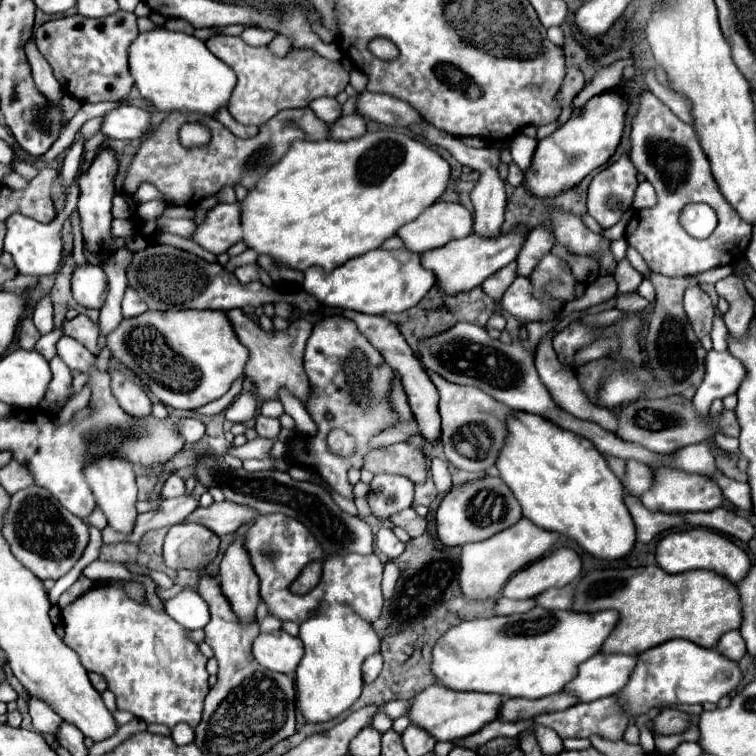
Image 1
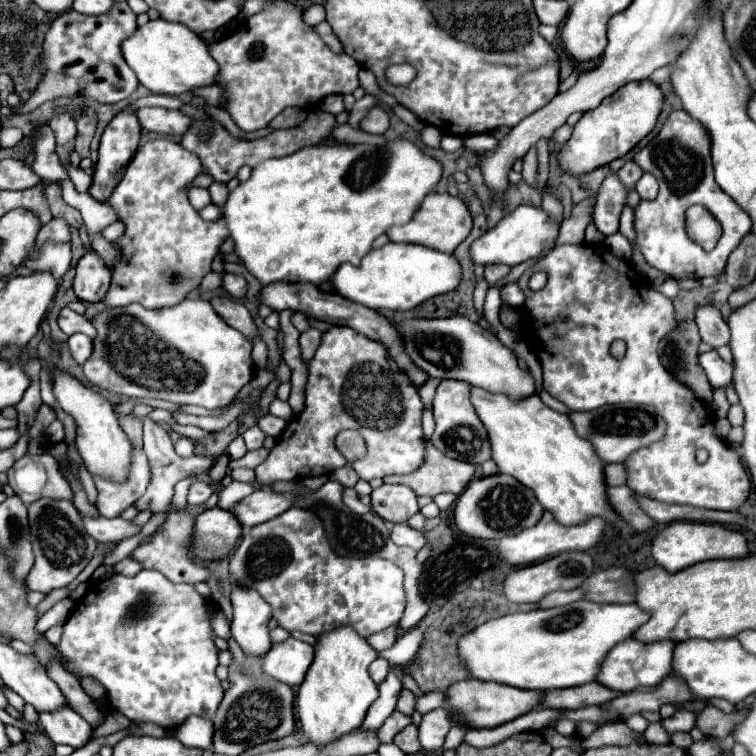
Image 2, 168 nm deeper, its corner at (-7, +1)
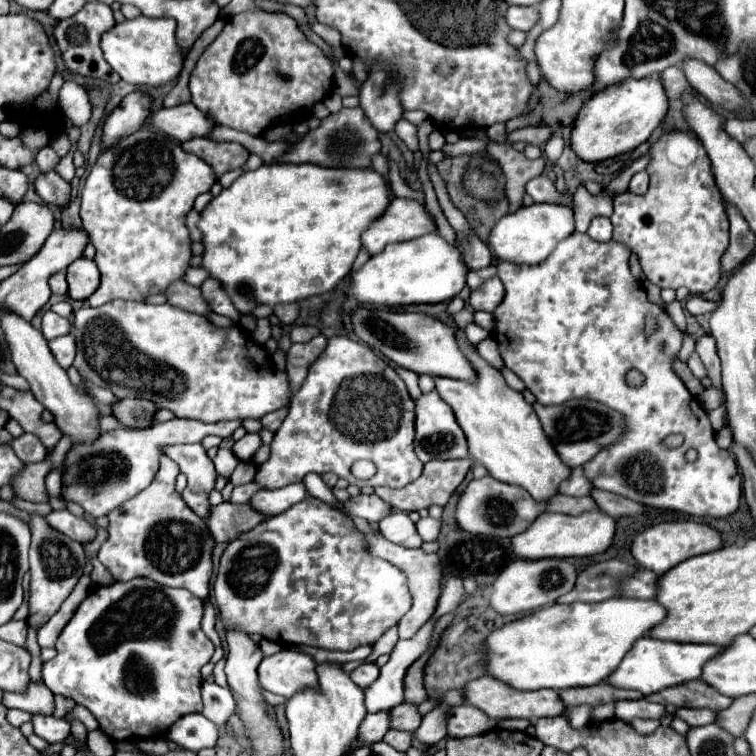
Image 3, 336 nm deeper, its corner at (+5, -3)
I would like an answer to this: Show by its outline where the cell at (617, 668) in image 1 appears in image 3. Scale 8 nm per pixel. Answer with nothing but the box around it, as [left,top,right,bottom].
[608,637,722,695]

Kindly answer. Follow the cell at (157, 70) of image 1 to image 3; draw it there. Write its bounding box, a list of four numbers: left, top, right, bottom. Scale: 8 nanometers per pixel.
[102,14,184,87]

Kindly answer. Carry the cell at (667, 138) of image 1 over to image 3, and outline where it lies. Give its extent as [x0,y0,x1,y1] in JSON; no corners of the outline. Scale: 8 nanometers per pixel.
[610,131,728,295]

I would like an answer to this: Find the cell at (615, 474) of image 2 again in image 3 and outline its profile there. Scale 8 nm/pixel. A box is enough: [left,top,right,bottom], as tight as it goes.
[560,467,594,497]

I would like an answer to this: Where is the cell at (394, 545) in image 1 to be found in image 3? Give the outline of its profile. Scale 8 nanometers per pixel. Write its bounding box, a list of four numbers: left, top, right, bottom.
[380,511,422,549]

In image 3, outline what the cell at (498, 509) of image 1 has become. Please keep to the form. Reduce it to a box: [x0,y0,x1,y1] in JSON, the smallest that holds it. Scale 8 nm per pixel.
[456,475,546,537]

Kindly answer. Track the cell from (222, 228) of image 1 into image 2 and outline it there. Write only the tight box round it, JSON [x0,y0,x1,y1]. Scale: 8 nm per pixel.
[102,137,228,309]

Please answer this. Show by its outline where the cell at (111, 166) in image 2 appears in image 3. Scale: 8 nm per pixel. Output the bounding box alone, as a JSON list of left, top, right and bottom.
[102,91,150,149]

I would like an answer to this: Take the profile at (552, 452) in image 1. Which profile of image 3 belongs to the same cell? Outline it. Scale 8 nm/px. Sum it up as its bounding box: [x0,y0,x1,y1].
[434,345,572,503]

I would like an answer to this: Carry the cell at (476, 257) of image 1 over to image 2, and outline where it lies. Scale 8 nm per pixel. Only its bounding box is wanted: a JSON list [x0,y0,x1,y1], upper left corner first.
[470,205,560,265]

